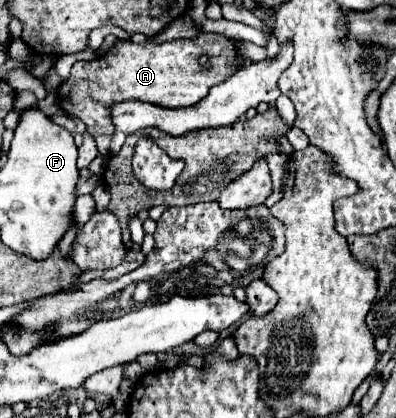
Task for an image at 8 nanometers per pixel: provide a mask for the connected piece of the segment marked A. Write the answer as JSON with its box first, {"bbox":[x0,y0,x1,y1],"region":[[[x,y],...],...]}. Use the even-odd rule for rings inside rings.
{"bbox":[58,34,234,138],"region":[[[198,34],[194,38],[178,38],[164,44],[134,44],[118,40],[114,52],[104,60],[76,62],[72,66],[68,80],[58,88],[58,104],[64,112],[84,120],[94,138],[100,134],[112,136],[114,126],[106,116],[106,104],[116,104],[118,100],[140,100],[162,108],[186,108],[202,100],[214,84],[220,84],[226,76],[234,74],[222,72],[226,60],[234,60],[234,42],[222,34]],[[202,56],[210,56],[218,72],[206,72],[206,66],[200,64]]]}

